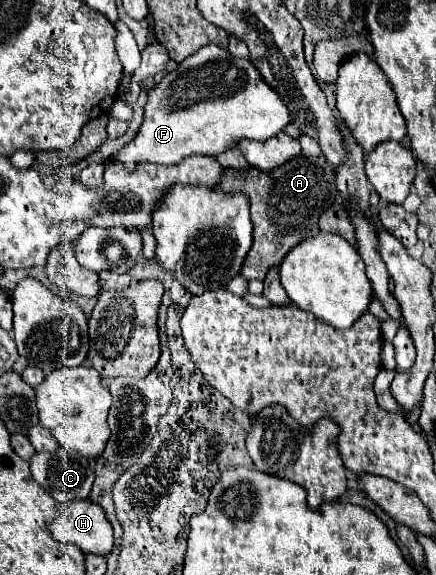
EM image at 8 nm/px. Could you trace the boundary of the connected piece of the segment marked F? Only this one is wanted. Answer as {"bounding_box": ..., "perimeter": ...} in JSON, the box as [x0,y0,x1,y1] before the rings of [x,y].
{"bounding_box":[111,45,289,169],"perimeter":[[[207,45],[195,55],[187,57],[183,63],[179,63],[149,91],[141,129],[137,131],[135,139],[119,149],[111,159],[119,161],[125,169],[135,169],[139,163],[177,165],[191,155],[219,155],[235,147],[241,139],[265,141],[283,131],[287,123],[289,109],[281,101],[281,97],[263,81],[263,77],[249,59],[239,59],[223,47]]]}

